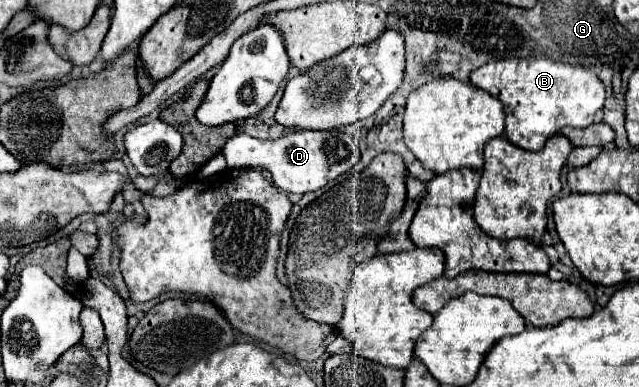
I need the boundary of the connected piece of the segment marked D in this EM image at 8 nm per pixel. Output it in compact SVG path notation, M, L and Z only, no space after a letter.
M292 131L280 139L264 141L238 133L230 137L222 149L230 169L268 169L274 185L286 193L308 193L324 187L328 181L346 173L360 159L358 143L344 131Z

